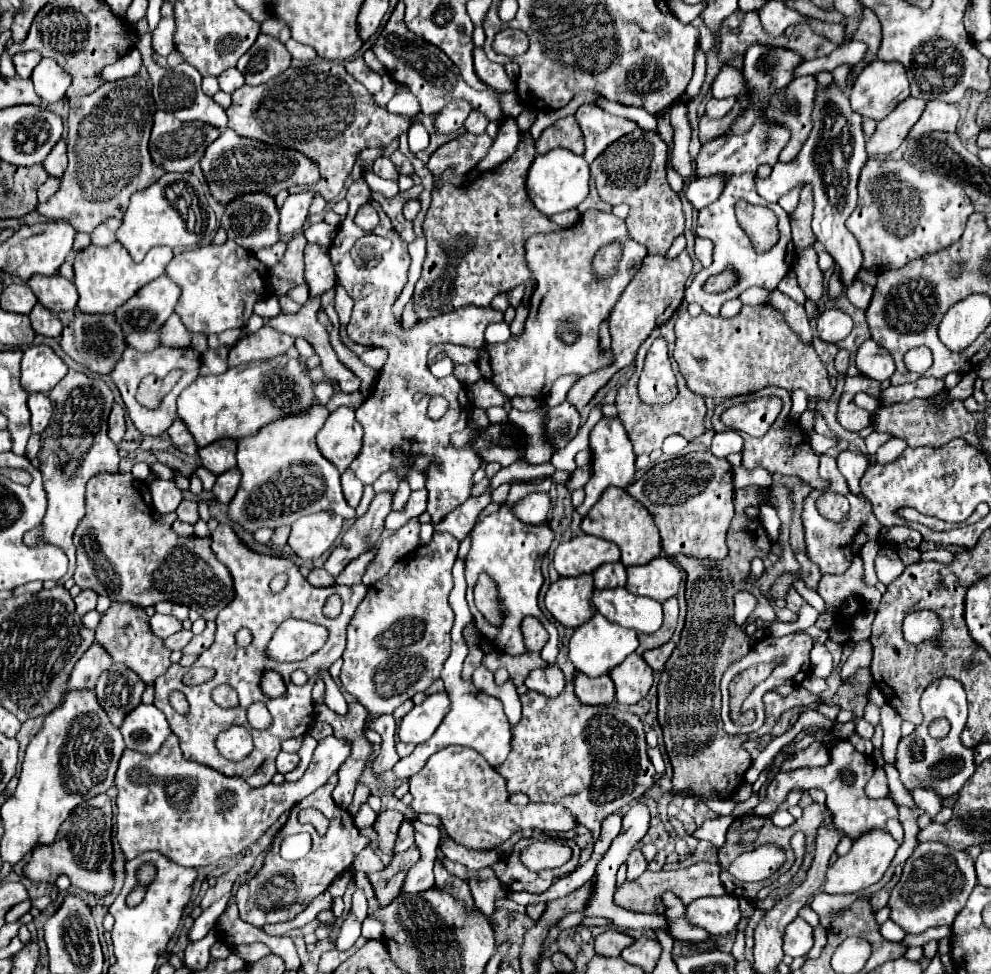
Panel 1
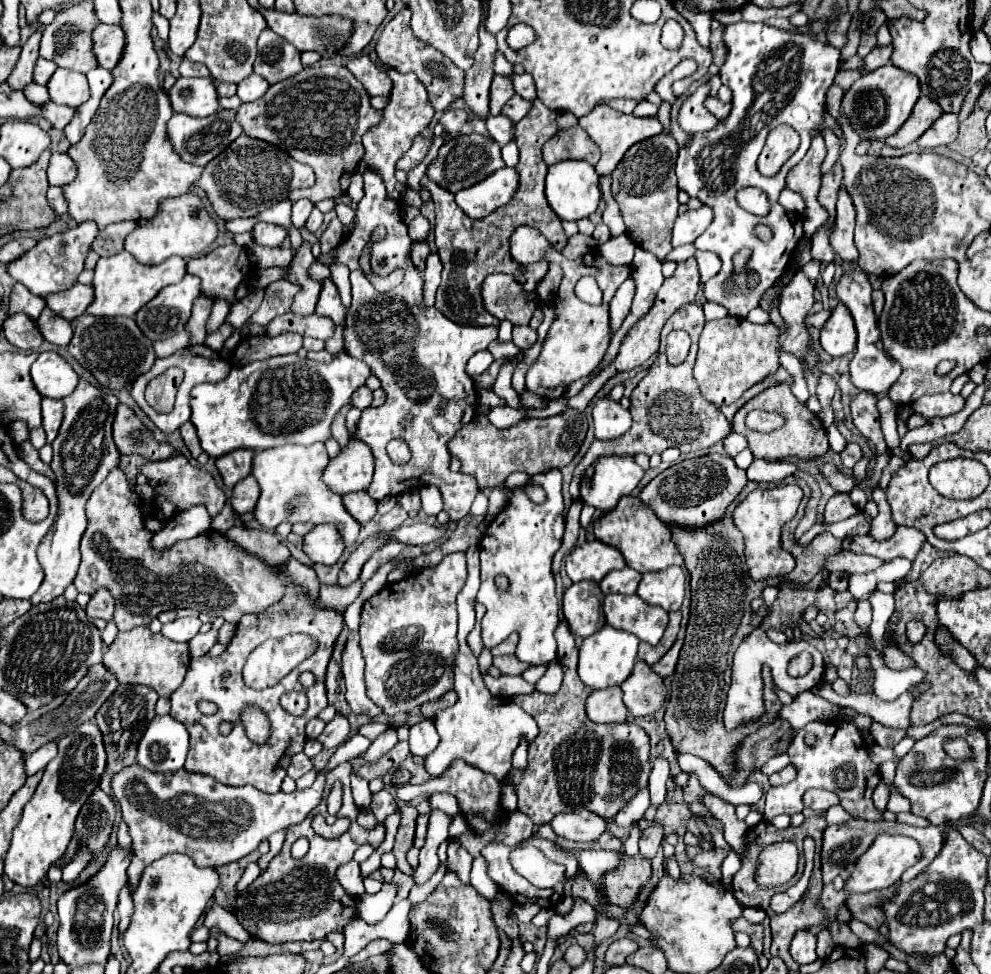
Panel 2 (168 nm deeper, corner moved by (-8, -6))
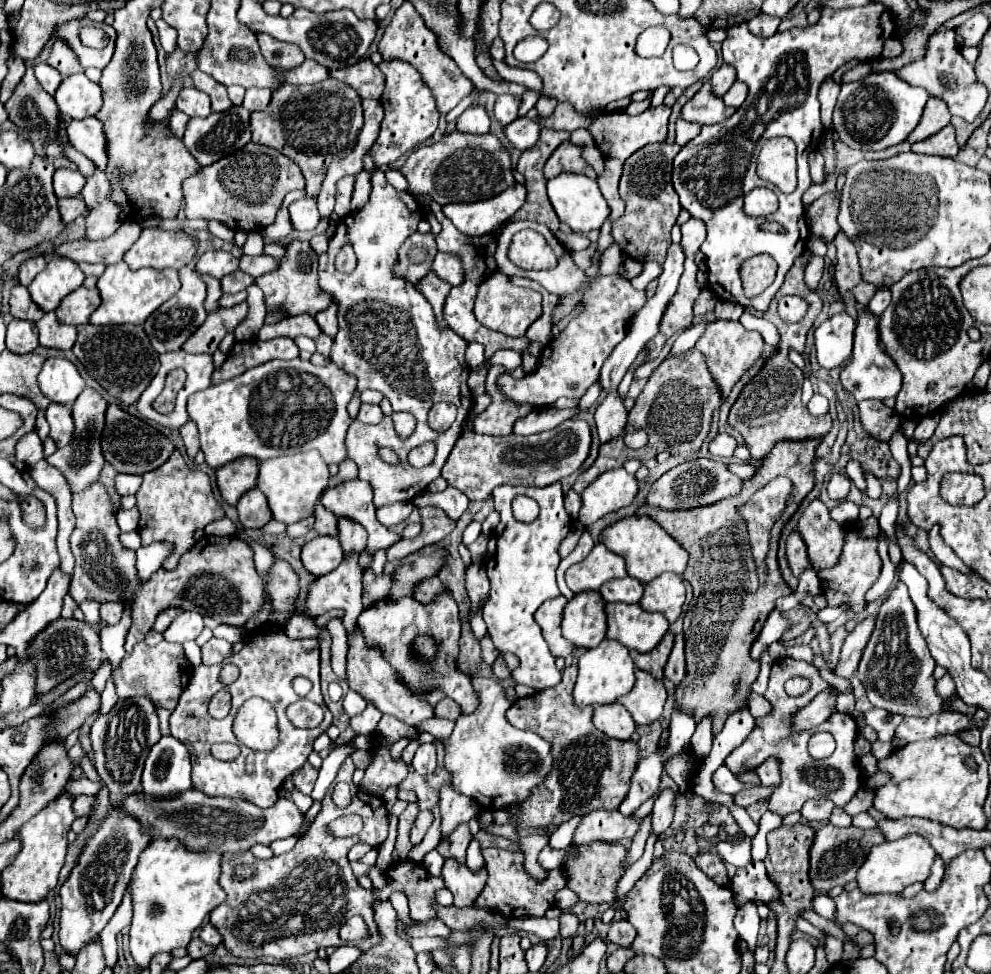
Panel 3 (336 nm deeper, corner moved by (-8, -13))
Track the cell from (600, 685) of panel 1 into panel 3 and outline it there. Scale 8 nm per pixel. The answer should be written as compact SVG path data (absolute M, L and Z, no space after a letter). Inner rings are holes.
M612 702L610 706L596 706L592 722L600 732L616 740L628 740L636 728L630 712L624 710L620 702Z

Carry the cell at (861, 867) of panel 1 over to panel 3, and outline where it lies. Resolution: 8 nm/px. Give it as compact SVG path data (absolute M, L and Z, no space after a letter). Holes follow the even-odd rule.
M906 836L894 842L882 842L870 850L864 866L858 870L858 888L866 894L882 894L882 892L902 892L906 886L926 880L930 866L934 862L934 848L920 836Z

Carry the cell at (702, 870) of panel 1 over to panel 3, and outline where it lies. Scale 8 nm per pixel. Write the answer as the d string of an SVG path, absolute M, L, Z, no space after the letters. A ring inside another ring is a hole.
M592 842L586 846L580 846L580 856L570 860L566 864L566 876L568 876L568 888L578 894L580 900L590 904L608 904L612 906L616 898L616 886L620 878L626 872L626 856L628 850L616 842Z

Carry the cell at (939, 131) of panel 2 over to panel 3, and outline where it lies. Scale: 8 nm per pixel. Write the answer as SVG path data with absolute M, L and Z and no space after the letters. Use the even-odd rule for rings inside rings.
M948 124L946 128L942 128L940 132L932 134L926 140L920 140L918 144L912 146L914 152L918 154L936 154L936 156L950 156L954 158L958 154L958 142L954 136L954 126Z

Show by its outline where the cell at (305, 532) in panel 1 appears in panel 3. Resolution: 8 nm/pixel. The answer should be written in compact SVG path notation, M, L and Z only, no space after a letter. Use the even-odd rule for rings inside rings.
M316 536L302 548L302 564L314 576L322 576L338 568L342 556L342 546L336 536Z

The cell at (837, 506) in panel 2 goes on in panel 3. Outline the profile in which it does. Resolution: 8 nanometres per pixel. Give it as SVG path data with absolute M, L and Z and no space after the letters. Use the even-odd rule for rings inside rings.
M842 500L842 502L838 502L838 506L834 506L830 510L830 514L832 514L832 518L836 522L840 522L842 526L846 526L846 524L858 520L858 504L854 504L850 500Z

